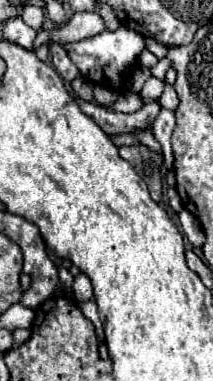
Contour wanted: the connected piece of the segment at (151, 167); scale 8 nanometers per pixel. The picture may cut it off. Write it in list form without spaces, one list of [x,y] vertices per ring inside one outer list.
[[[135,144],[135,146],[121,146],[119,156],[127,160],[137,174],[147,182],[151,198],[155,202],[161,200],[161,166],[163,166],[163,156],[159,152],[149,150],[145,144]]]

